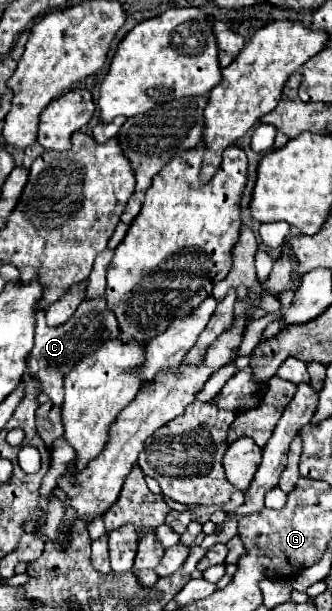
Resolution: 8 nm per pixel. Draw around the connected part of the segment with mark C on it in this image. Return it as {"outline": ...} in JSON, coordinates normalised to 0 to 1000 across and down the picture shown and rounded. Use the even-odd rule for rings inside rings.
{"outline":[[[277,489],[247,493],[217,516],[217,522],[175,535],[145,535],[133,509],[108,512],[108,548],[102,548],[102,571],[84,581],[84,610],[120,624],[127,640],[151,650],[157,660],[184,664],[193,656],[193,617],[223,604],[223,597],[295,574],[313,558],[355,552],[355,529],[337,509],[319,506],[319,489]]]}

